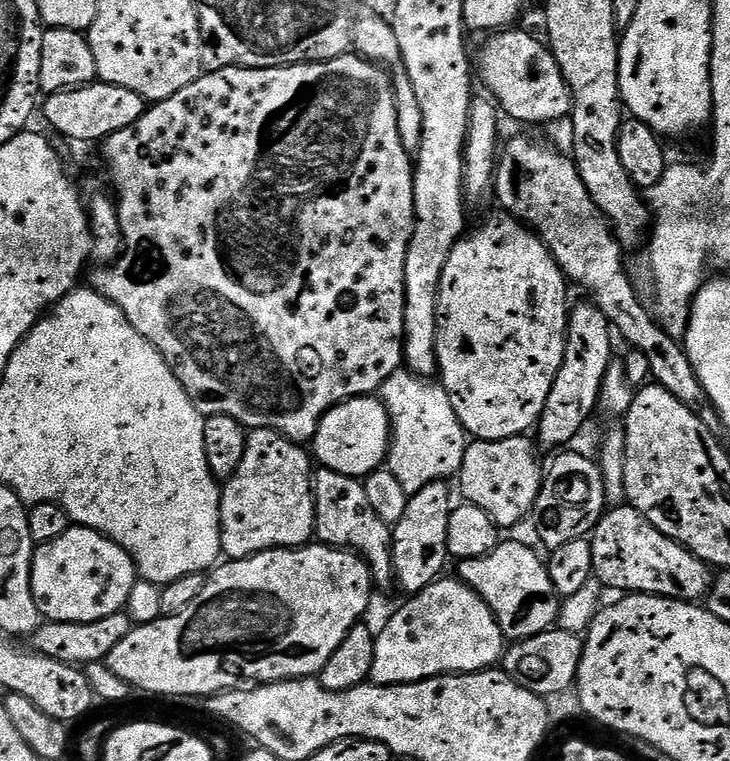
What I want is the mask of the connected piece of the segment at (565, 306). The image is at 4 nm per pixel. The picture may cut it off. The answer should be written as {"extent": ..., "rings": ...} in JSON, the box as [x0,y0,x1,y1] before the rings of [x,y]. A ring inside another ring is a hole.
{"extent":[436,215,570,440],"rings":[[[499,215],[490,217],[481,228],[474,229],[472,233],[469,231],[467,235],[457,240],[454,250],[446,262],[446,270],[442,270],[440,297],[436,311],[436,357],[440,362],[438,376],[450,394],[450,402],[458,414],[460,425],[464,427],[464,431],[469,437],[478,440],[505,440],[531,433],[531,428],[533,431],[537,427],[542,410],[546,406],[546,398],[554,386],[556,375],[564,361],[564,341],[568,339],[570,315],[568,288],[570,289],[570,284],[564,272],[552,257],[548,245],[527,224],[517,220],[515,216]]]}

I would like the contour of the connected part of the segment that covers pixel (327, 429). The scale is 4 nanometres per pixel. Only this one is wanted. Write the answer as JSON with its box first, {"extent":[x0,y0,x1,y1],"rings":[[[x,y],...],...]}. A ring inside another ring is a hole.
{"extent":[310,395,392,478],"rings":[[[375,395],[356,396],[352,400],[343,400],[324,415],[320,420],[315,438],[310,442],[310,448],[314,453],[315,463],[320,468],[328,468],[343,476],[367,478],[385,463],[391,439],[392,420],[388,416],[388,408],[383,399],[377,398]]]}

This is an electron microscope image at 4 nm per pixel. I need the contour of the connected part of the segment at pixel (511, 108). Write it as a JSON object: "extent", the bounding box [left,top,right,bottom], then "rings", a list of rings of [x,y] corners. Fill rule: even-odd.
{"extent":[478,30,572,124],"rings":[[[501,30],[489,35],[480,52],[478,80],[485,84],[487,95],[495,100],[501,113],[520,124],[552,124],[571,117],[572,91],[560,73],[552,49],[543,39],[528,32]]]}

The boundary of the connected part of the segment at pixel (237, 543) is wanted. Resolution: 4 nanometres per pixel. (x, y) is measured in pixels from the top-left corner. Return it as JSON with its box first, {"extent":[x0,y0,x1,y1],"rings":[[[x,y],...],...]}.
{"extent":[220,428,316,560],"rings":[[[273,428],[251,429],[242,466],[220,493],[221,553],[228,560],[241,560],[267,548],[299,548],[309,543],[316,531],[313,479],[314,460],[307,447],[285,440]]]}

